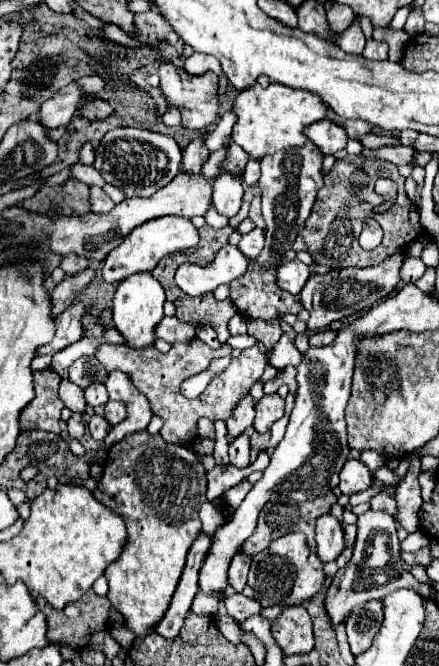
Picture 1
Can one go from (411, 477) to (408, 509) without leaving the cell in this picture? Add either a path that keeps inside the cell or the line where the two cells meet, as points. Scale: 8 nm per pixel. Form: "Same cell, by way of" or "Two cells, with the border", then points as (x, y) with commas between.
Same cell, by way of (403, 492)

